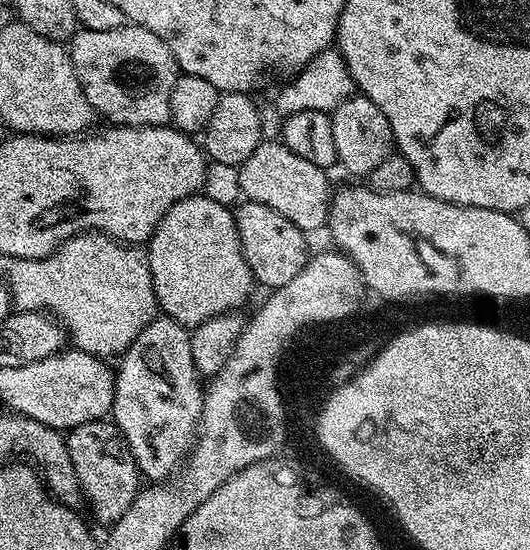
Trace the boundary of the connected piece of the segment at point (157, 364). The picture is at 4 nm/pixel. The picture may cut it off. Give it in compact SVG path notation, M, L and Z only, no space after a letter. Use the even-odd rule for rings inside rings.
M156 316L118 359L110 417L125 436L140 475L151 484L168 481L182 467L197 437L205 386L193 364L190 343L188 327Z

